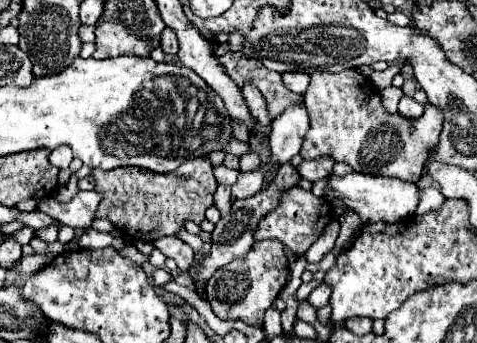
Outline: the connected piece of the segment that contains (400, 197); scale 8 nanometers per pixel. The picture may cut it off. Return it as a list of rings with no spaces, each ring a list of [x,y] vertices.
[[[349,173],[345,177],[331,175],[331,183],[325,195],[341,197],[347,203],[347,207],[359,213],[363,223],[407,221],[415,215],[417,205],[419,205],[419,187],[415,183],[407,183],[395,177],[383,177],[383,175],[363,175],[363,173]]]

